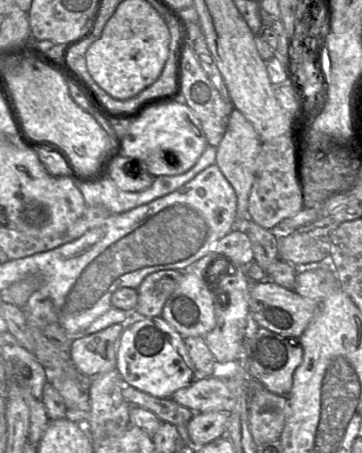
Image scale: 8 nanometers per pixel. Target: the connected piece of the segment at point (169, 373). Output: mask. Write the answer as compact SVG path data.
M162 316L146 317L123 329L117 345L116 368L129 385L158 398L171 398L174 392L188 387L199 376L184 345L184 338Z

